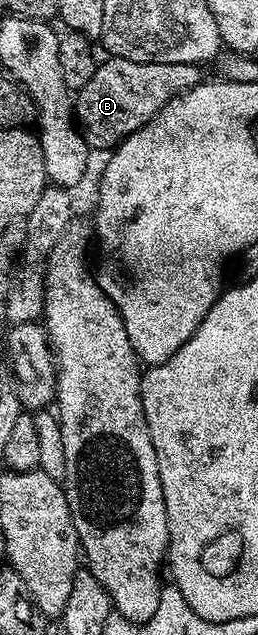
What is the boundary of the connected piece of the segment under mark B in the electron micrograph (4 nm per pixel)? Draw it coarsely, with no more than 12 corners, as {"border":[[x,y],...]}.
{"border":[[100,61],[74,95],[75,121],[92,151],[114,151],[159,115],[167,98],[205,78],[189,62],[151,74]]}

